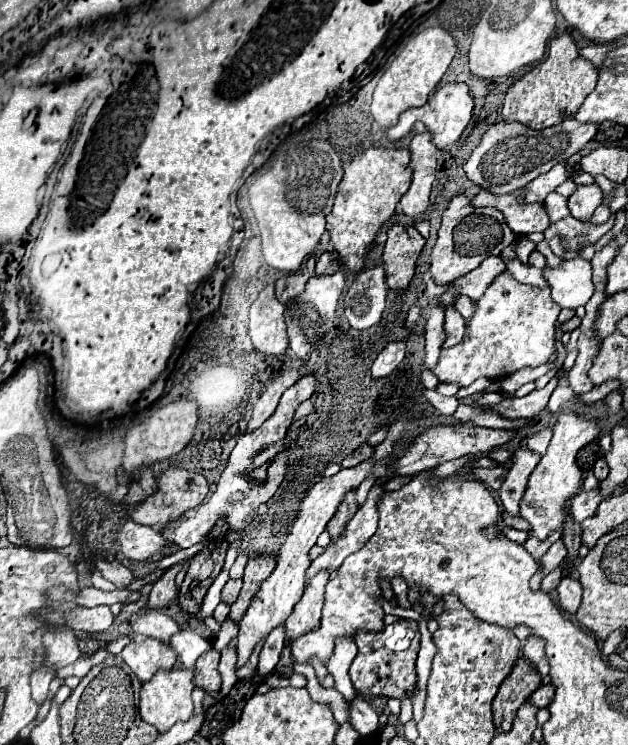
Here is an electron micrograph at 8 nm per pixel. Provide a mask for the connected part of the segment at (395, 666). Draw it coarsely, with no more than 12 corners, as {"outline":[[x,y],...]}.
{"outline":[[357,632],[349,676],[361,694],[417,692],[419,640],[403,652]]}

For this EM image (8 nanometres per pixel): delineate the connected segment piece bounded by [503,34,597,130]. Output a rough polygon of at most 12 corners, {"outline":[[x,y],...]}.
{"outline":[[569,38],[509,88],[503,118],[533,130],[573,116],[595,66]]}

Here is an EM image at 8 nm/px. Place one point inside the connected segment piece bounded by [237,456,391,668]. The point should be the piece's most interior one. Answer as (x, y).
(279, 593)

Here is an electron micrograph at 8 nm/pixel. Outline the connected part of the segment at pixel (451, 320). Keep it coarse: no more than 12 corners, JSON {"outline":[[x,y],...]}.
{"outline":[[454,307],[445,310],[448,336],[442,349],[457,345],[465,334],[465,321]]}

